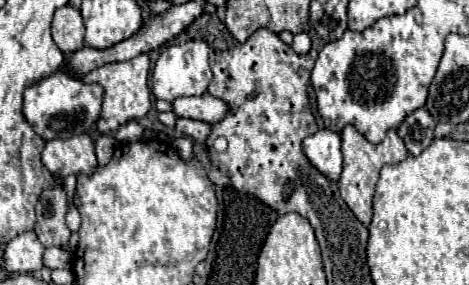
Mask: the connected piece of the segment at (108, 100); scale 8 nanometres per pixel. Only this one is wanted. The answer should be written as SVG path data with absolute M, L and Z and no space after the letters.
M142 53L130 61L108 63L104 67L98 67L96 71L92 71L84 77L86 83L100 83L104 87L102 115L96 123L100 133L116 133L124 123L128 123L130 119L142 119L152 109L148 75L150 75L150 55Z

